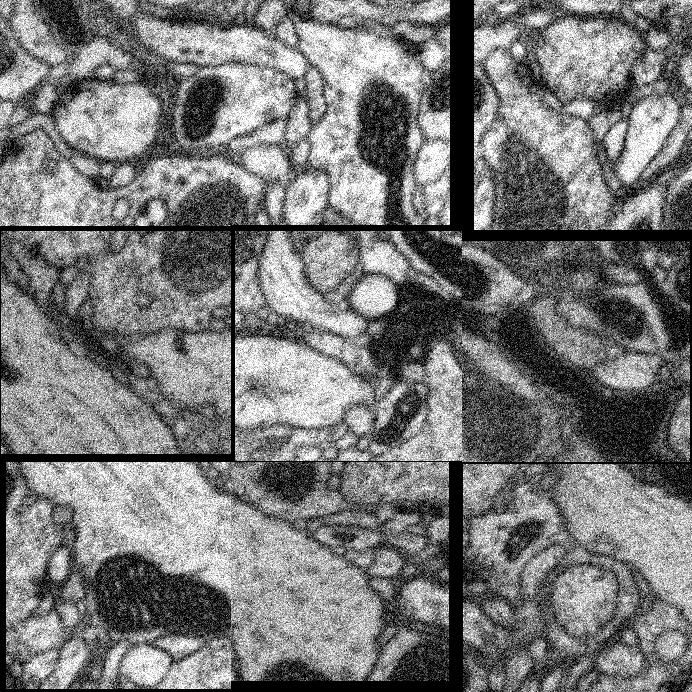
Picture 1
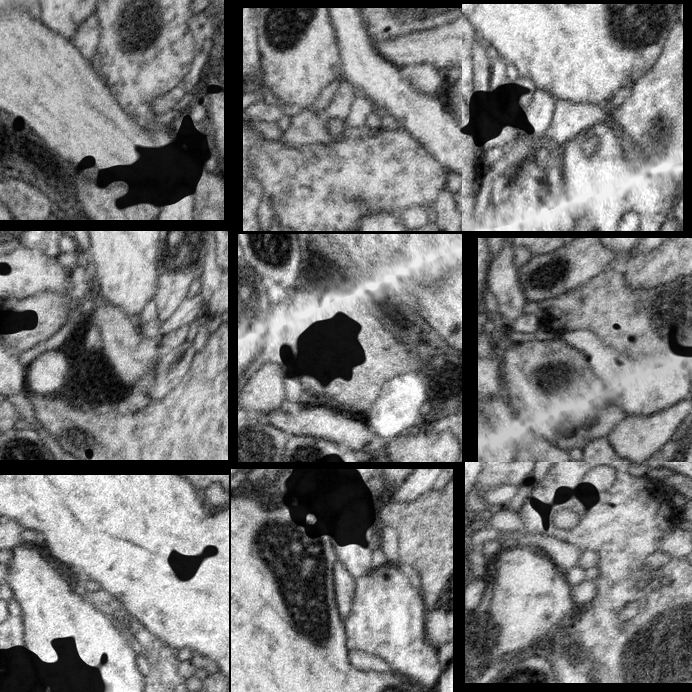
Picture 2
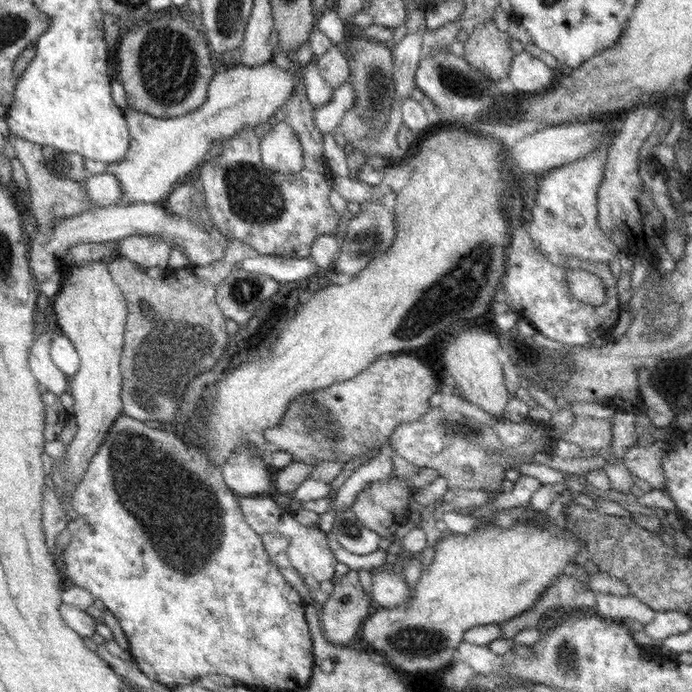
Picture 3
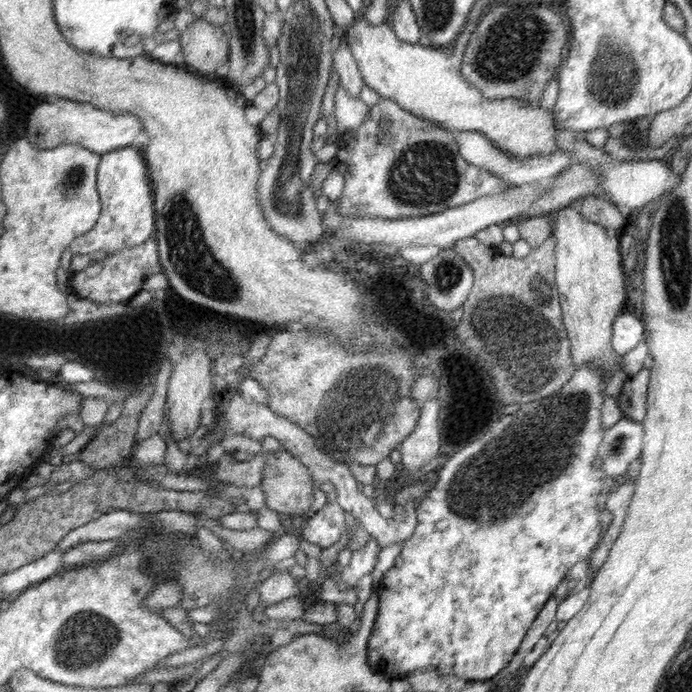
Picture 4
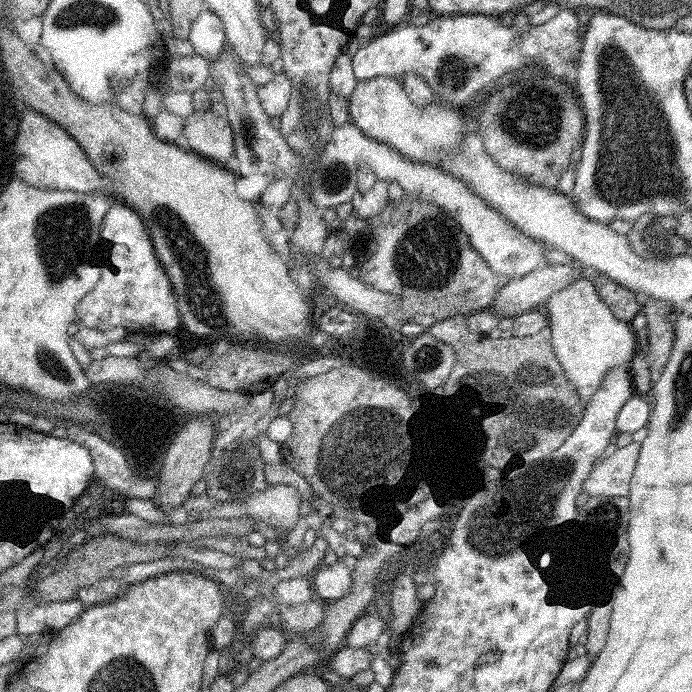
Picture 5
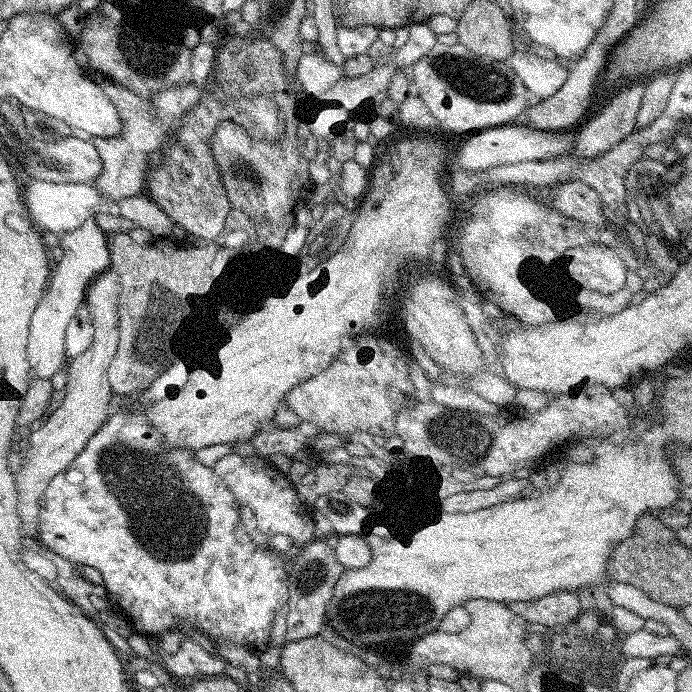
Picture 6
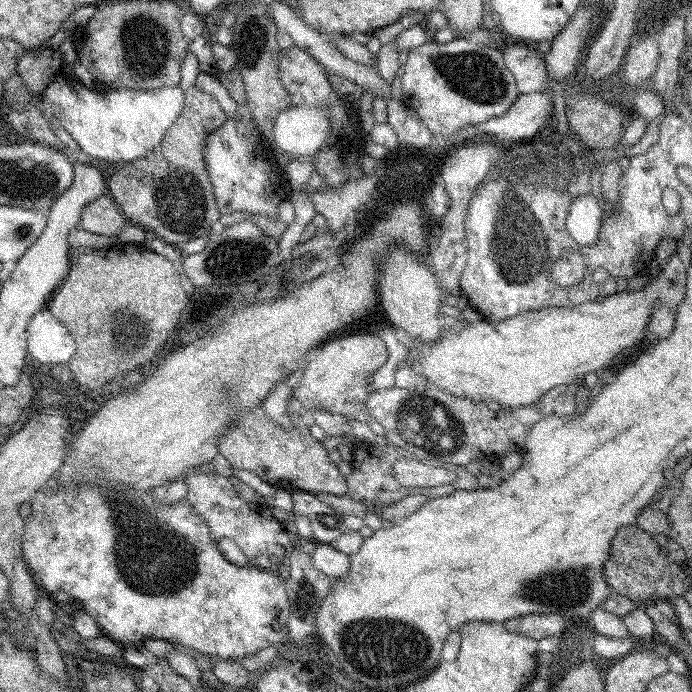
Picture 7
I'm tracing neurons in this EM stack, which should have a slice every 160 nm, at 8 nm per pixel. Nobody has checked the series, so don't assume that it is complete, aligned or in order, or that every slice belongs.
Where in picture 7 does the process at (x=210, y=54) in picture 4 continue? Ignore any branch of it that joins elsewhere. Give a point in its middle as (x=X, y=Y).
(x=462, y=4)

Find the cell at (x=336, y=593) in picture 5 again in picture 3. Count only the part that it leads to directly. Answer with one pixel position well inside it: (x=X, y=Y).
(x=355, y=537)

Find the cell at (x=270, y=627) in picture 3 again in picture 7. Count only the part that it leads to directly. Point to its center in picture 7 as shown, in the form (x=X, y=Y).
(x=144, y=571)

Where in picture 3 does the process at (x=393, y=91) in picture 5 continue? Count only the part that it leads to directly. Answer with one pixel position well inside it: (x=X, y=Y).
(x=163, y=151)

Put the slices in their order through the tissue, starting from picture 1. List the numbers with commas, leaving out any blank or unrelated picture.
1, 2, 7, 6, 3, 4, 5

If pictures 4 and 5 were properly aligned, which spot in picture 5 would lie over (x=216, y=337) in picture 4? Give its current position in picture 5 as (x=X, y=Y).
(x=241, y=378)

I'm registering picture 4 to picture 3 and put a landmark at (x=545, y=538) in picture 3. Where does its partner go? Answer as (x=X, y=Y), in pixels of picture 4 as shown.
(x=127, y=511)

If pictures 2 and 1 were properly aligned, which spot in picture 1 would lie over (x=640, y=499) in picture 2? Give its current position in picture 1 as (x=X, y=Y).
(x=40, y=242)

